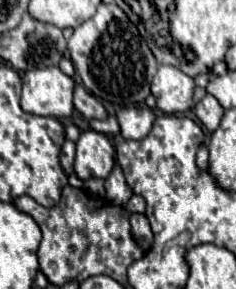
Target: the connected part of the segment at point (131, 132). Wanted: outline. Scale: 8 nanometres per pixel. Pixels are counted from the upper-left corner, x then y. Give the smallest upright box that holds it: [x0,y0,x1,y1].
[117,106,153,139]

